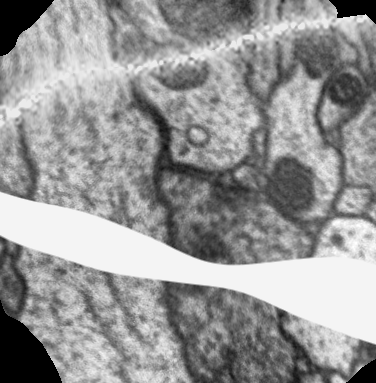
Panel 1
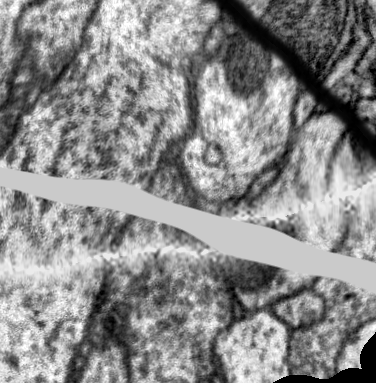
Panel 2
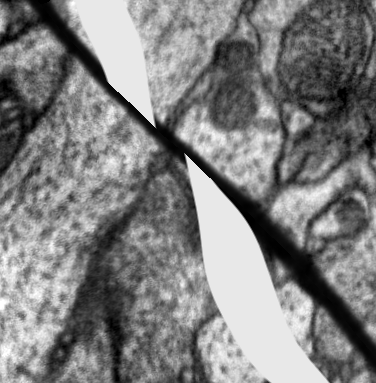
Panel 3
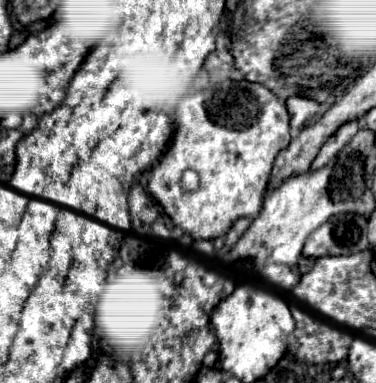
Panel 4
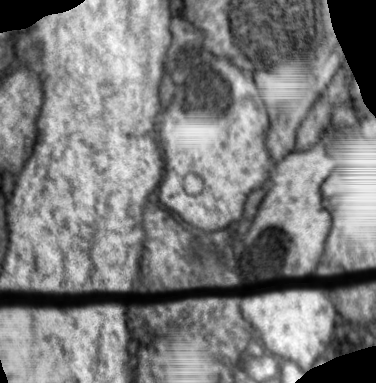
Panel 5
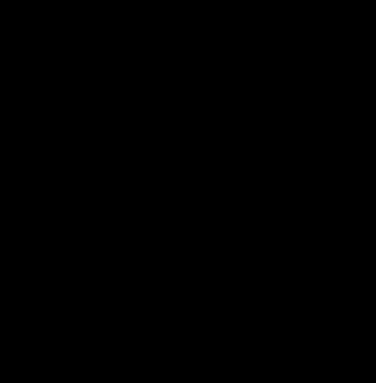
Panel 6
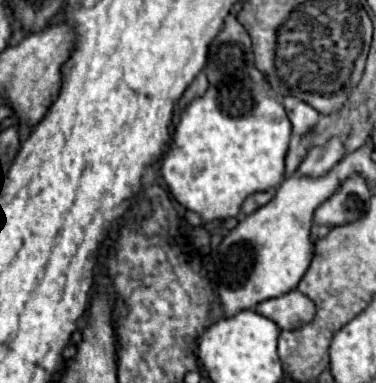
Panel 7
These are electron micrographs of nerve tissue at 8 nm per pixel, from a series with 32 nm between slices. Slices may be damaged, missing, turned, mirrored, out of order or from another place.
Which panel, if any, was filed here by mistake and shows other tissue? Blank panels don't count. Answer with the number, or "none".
none

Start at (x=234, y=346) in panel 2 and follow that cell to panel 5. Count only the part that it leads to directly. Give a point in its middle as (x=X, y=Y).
(x=289, y=301)

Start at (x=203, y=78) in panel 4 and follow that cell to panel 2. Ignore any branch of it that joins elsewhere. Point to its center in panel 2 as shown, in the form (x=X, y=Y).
(x=212, y=47)

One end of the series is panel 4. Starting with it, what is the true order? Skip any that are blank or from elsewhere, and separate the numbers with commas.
4, 1, 5, 2, 3, 7

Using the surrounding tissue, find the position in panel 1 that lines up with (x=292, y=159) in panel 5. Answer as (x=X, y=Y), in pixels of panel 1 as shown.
(x=281, y=92)

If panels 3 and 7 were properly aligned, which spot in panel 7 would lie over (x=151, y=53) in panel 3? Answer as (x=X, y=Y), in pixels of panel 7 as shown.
(x=145, y=51)

